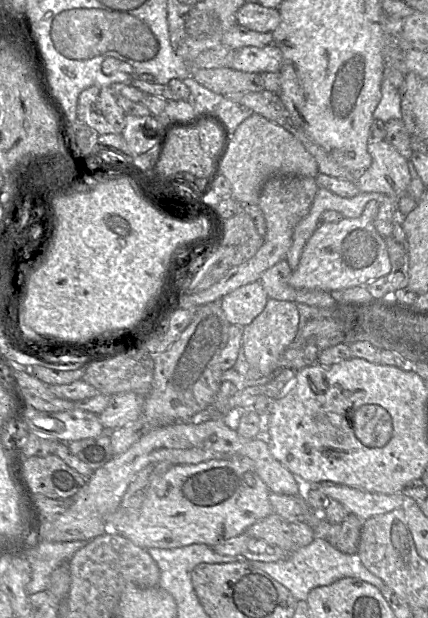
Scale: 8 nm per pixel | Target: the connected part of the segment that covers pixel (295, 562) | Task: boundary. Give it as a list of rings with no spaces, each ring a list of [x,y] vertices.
[[[320,537],[306,546],[294,547],[287,558],[276,562],[248,561],[253,567],[267,573],[273,579],[285,586],[297,600],[306,601],[312,588],[329,585],[338,579],[352,577],[361,579],[377,589],[385,586],[383,581],[367,570],[356,553],[346,554],[335,549]]]

